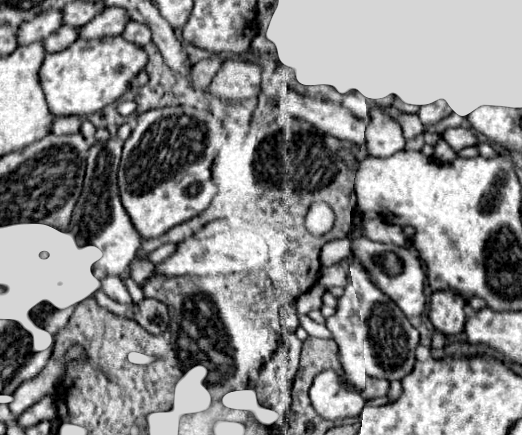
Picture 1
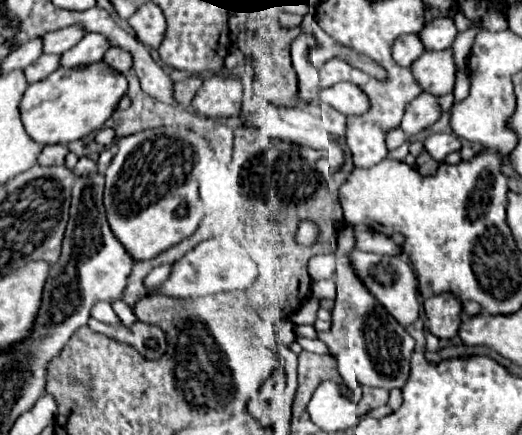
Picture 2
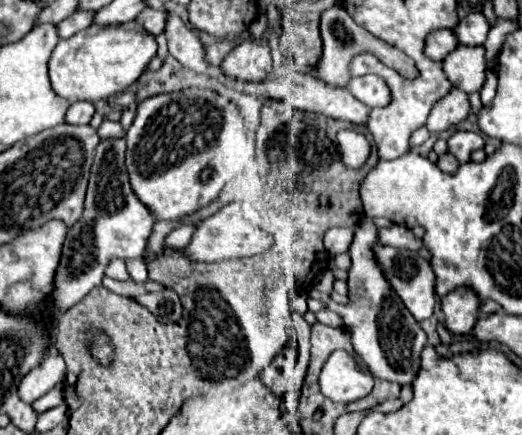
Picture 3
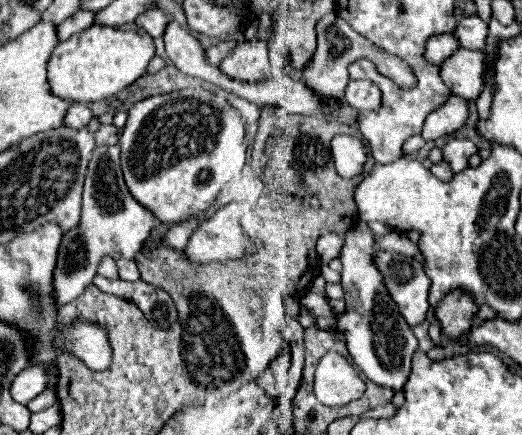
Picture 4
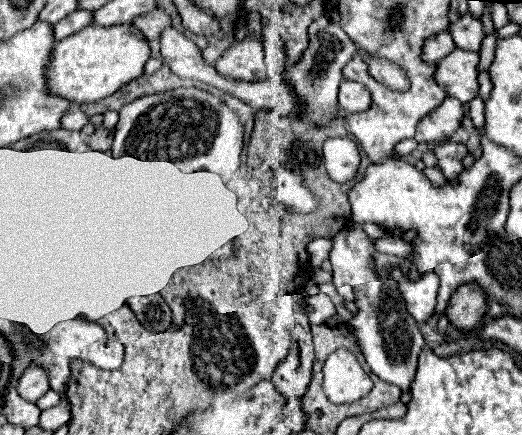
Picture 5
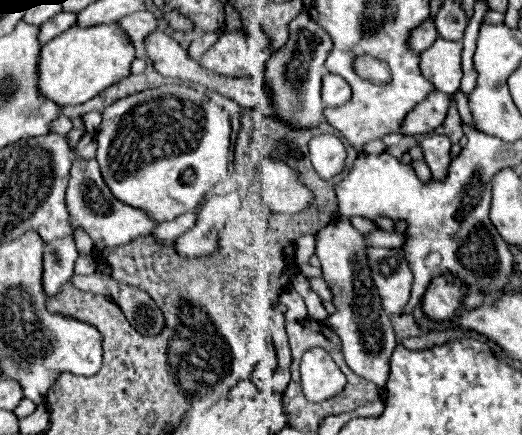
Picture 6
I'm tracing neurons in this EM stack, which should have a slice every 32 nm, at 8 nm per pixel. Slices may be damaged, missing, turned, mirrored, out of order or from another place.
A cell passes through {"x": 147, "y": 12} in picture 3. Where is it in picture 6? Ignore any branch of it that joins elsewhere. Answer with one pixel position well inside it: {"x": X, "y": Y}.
{"x": 137, "y": 25}

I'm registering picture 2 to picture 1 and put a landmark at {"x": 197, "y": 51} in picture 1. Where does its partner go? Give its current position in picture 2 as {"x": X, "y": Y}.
{"x": 174, "y": 74}

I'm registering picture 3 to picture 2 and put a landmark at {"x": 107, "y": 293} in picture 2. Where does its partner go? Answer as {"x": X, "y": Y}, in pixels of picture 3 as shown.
{"x": 123, "y": 254}

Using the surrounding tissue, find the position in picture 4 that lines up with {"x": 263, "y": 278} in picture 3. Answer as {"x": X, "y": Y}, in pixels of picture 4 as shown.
{"x": 256, "y": 282}

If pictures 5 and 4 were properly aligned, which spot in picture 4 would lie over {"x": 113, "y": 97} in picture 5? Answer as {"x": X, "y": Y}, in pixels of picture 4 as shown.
{"x": 121, "y": 95}

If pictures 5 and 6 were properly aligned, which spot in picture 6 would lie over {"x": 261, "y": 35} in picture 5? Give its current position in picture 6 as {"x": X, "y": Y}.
{"x": 241, "y": 32}

